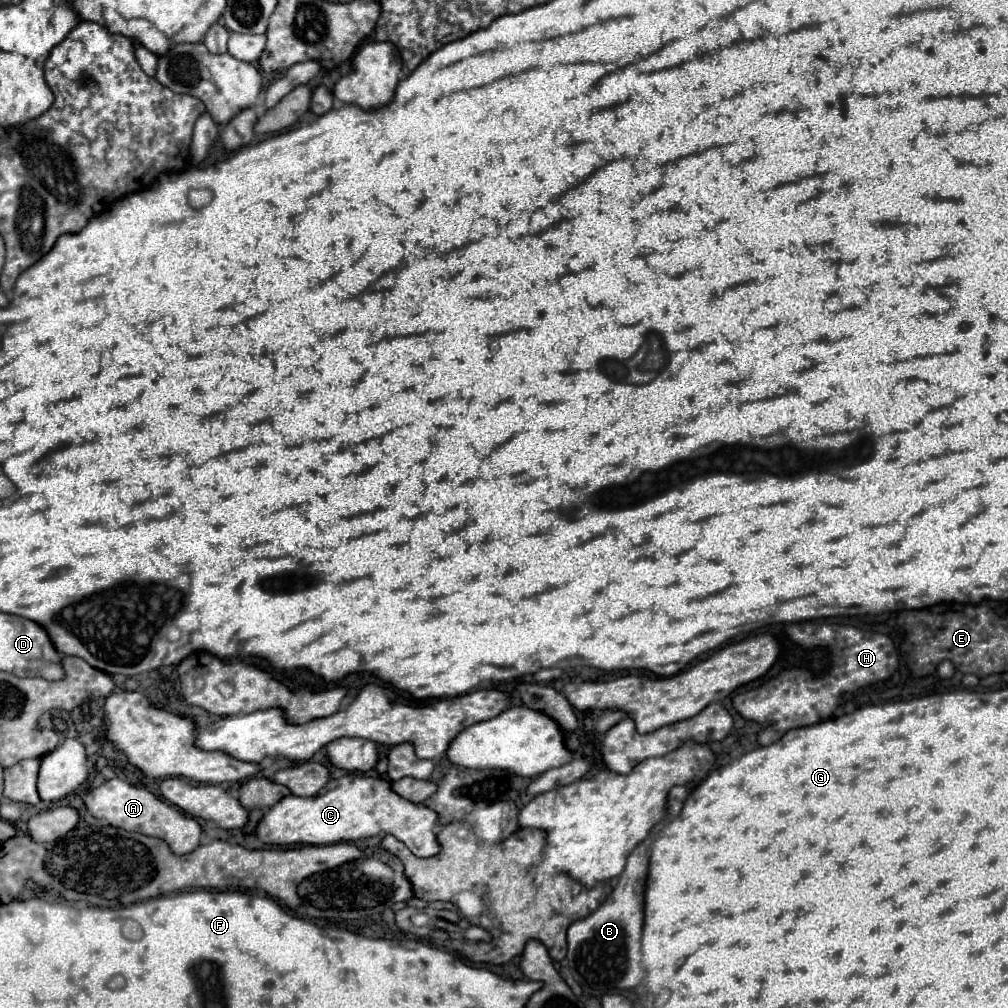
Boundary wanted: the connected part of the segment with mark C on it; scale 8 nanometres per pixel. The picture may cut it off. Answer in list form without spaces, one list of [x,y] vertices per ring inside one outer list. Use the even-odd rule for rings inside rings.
[[[345,774],[343,778],[331,780],[317,796],[285,796],[279,804],[271,806],[257,826],[257,838],[269,846],[317,846],[355,842],[377,834],[393,834],[415,856],[431,858],[439,852],[437,836],[433,832],[435,824],[437,814],[431,808],[397,796],[387,780],[369,778],[363,774]]]

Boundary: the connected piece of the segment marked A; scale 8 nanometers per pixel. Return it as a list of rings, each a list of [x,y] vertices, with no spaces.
[[[113,778],[113,780],[105,782],[103,786],[91,790],[85,796],[85,806],[95,818],[107,820],[115,828],[123,828],[127,832],[143,832],[145,836],[159,836],[161,840],[165,840],[169,844],[171,852],[175,852],[177,856],[189,854],[199,846],[201,828],[195,818],[181,814],[177,808],[167,806],[165,802],[155,798],[149,790],[131,786],[125,780]]]

